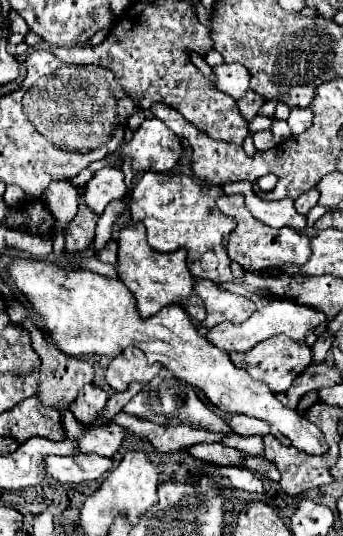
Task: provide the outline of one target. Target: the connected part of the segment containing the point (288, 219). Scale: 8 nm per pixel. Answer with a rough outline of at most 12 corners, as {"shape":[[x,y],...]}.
{"shape":[[249,182],[223,186],[245,196],[249,212],[271,228],[305,232],[293,200],[261,200]]}

